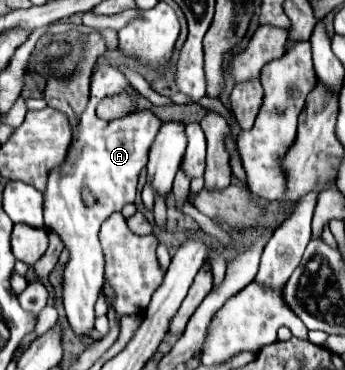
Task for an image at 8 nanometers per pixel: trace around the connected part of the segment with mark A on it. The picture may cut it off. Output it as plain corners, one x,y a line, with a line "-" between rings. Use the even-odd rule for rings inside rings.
100,63
90,79
90,99
78,119
76,137
64,163
48,173
44,191
44,229
54,231
70,253
62,273
62,303
74,333
80,337
88,335
94,327
94,303
104,285
104,253
98,241
98,229
114,211
120,211
126,203
134,201
136,175
144,169
148,161
148,149
156,137
156,131
160,129
160,119
148,111
108,123
96,117
94,111
98,101
104,95
116,95
124,89
130,89
126,77
118,69
-
82,187
90,187
90,191
98,197
94,207
86,207
82,203

